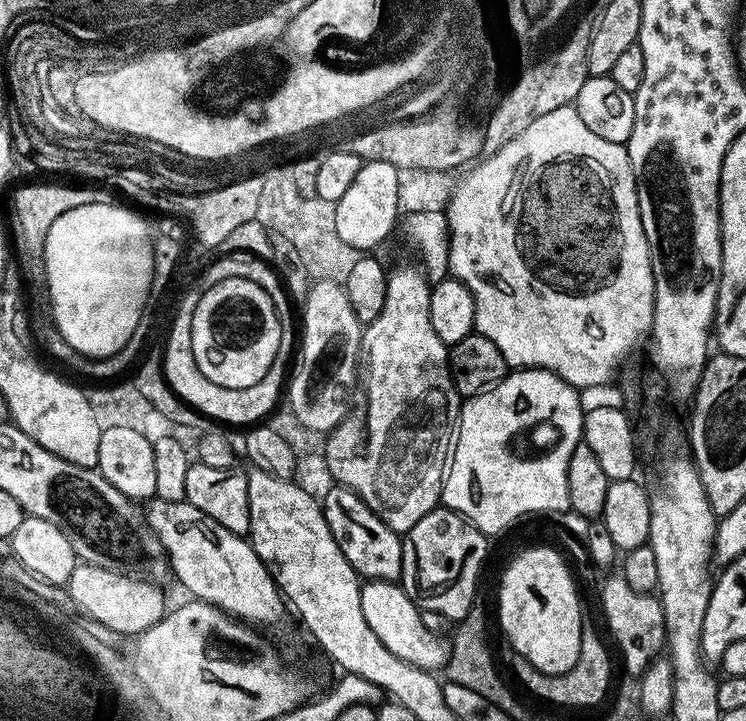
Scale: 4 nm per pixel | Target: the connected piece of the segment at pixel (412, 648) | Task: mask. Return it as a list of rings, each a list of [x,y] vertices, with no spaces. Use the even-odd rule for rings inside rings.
[[[371,580],[361,583],[362,614],[366,614],[366,622],[370,622],[370,630],[378,634],[382,646],[390,650],[398,658],[410,662],[419,668],[429,670],[443,669],[446,664],[446,648],[440,645],[435,633],[422,626],[421,611],[416,603],[404,593],[399,583],[391,580]]]

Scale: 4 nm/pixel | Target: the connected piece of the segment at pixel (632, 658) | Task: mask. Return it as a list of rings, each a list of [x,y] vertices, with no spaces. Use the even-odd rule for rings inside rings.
[[[623,574],[608,576],[604,580],[604,616],[608,619],[608,628],[624,655],[624,664],[635,674],[642,674],[648,669],[649,664],[661,655],[666,644],[666,629],[664,627],[664,608],[659,599],[652,592],[639,592],[630,586]]]

